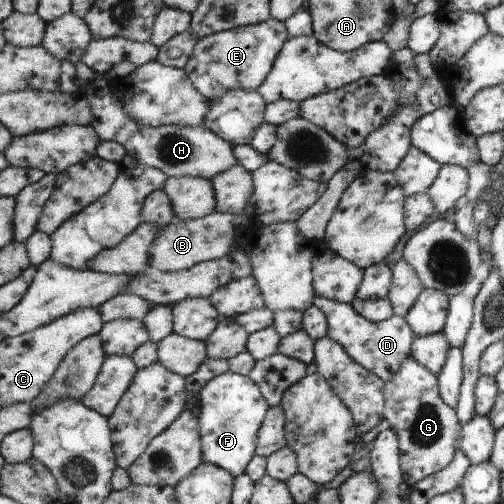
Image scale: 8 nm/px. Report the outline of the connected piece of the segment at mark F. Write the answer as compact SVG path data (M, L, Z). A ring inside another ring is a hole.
M226 373L211 380L200 393L201 435L205 449L205 462L233 473L244 475L257 450L257 435L269 412L260 386L249 375Z

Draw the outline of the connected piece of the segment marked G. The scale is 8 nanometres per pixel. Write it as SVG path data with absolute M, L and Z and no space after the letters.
M410 357L397 375L390 382L385 382L385 414L384 418L391 424L390 429L398 438L398 450L400 450L400 468L404 482L412 487L426 478L429 474L440 472L446 468L456 452L456 426L458 417L456 409L450 408L440 393L440 381L437 376L429 371L423 364Z

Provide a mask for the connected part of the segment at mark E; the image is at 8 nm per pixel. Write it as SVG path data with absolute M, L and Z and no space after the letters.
M273 18L265 23L212 34L199 40L185 69L195 81L198 90L210 101L224 98L230 90L236 88L257 90L272 70L272 65L288 37L288 26Z

